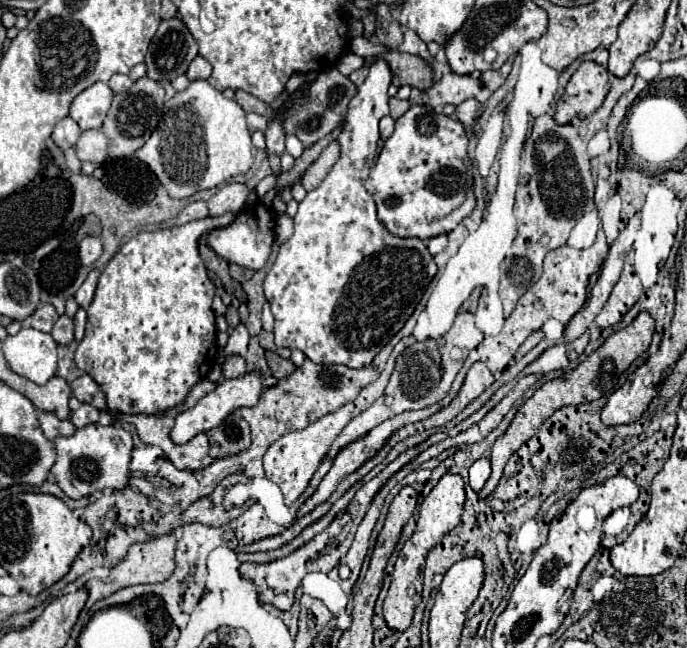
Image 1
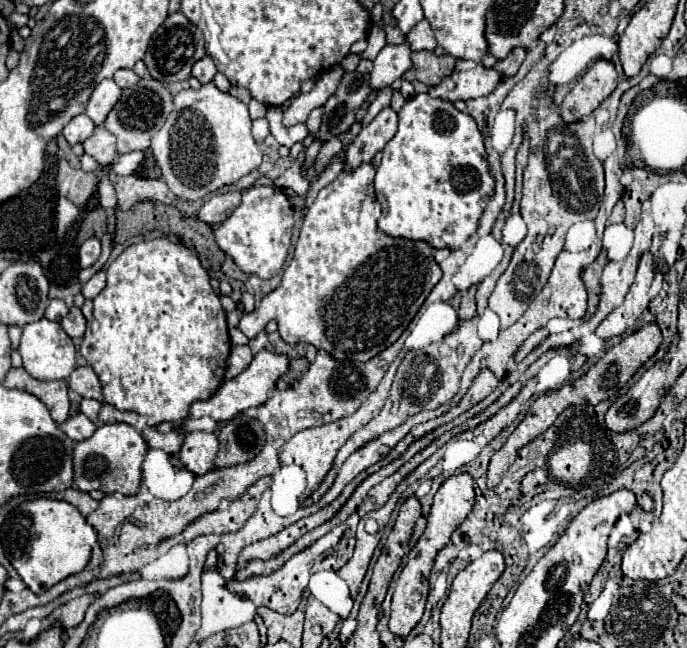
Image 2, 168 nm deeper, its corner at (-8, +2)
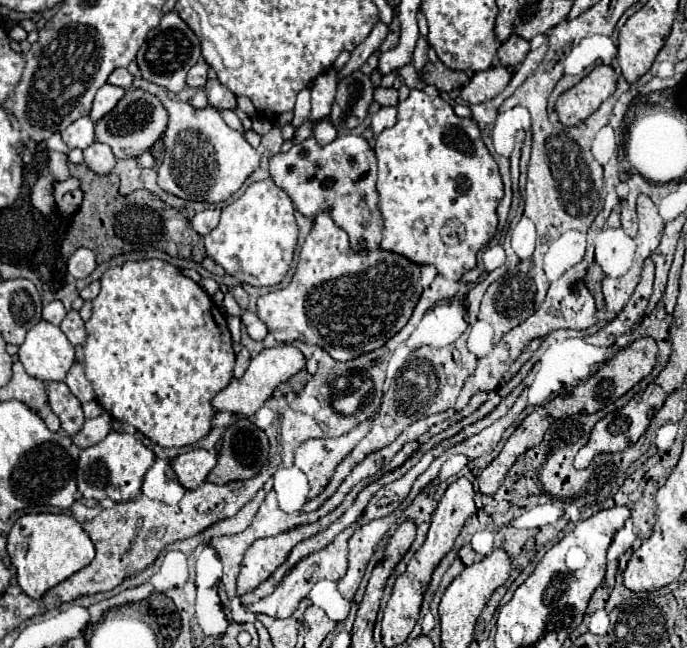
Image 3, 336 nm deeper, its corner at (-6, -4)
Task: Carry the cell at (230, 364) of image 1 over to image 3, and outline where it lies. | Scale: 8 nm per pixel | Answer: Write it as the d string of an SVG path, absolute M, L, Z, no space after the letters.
M242 349L238 355L236 355L236 365L234 365L234 377L240 377L244 371L246 371L246 367L248 367L248 363L250 363L250 353L246 351L246 349Z

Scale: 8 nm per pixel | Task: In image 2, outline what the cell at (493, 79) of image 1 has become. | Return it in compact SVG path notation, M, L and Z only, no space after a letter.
M522 47L512 49L512 53L510 53L506 59L498 61L498 63L494 65L494 69L496 69L496 71L498 71L498 73L504 77L504 79L514 77L514 75L518 73L518 67L522 65L524 57L526 57L526 49L522 49Z

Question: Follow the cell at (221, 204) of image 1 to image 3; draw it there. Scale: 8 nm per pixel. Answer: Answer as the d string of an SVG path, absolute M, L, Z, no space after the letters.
M208 209L208 211L196 213L190 223L192 223L192 229L194 229L196 233L208 235L208 233L218 225L218 219L220 219L220 211L218 211L218 209Z

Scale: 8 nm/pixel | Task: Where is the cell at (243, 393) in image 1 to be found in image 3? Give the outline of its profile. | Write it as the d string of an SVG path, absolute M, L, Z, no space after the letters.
M276 345L276 347L270 347L270 349L262 349L256 357L252 357L252 361L250 361L250 367L246 369L246 373L240 377L240 379L232 379L230 381L230 385L226 387L226 389L222 389L216 397L214 397L214 401L212 401L212 405L216 407L216 411L232 411L232 413L242 413L242 415L254 415L262 405L264 405L264 401L266 399L270 399L270 395L272 395L272 391L280 385L280 383L284 383L284 381L288 381L292 375L296 375L298 371L302 371L306 367L306 357L304 357L304 353L298 349L298 347L294 347L294 345Z

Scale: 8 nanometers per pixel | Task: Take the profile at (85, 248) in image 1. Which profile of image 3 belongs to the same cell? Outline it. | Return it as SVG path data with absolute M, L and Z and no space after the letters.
M80 247L78 251L74 251L74 255L68 259L68 273L76 279L88 277L94 269L96 269L96 257L86 247Z

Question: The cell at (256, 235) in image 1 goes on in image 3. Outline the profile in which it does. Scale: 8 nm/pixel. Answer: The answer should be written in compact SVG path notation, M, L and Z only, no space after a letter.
M272 179L248 185L234 203L222 209L218 227L204 237L208 257L222 265L224 271L236 277L240 283L254 287L272 287L284 279L284 275L290 271L296 243L298 225L294 219L294 205Z

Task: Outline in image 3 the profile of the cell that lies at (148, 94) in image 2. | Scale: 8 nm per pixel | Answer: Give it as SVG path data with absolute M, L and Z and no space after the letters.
M134 89L126 91L120 103L100 121L96 121L94 131L96 131L96 141L106 143L118 159L126 159L124 151L130 151L132 155L142 155L144 151L148 151L164 133L166 123L168 123L168 113L160 103L160 99L156 99L154 95L142 89Z

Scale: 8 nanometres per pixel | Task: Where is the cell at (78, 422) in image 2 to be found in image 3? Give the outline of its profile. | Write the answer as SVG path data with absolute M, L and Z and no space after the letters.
M102 413L98 417L94 417L94 419L86 419L82 431L78 431L72 437L74 445L78 445L80 449L86 449L86 447L92 447L92 445L100 443L112 431L110 423L112 423L112 417L108 413Z

